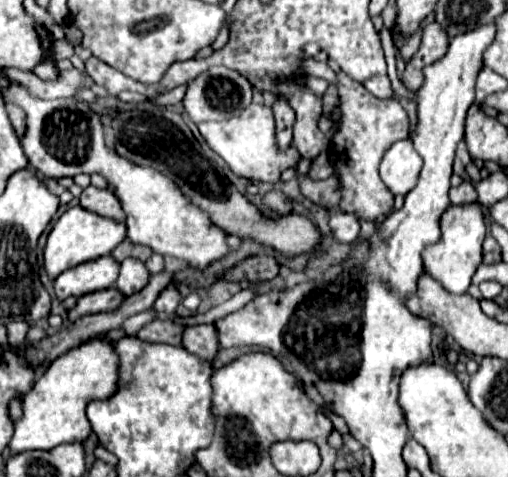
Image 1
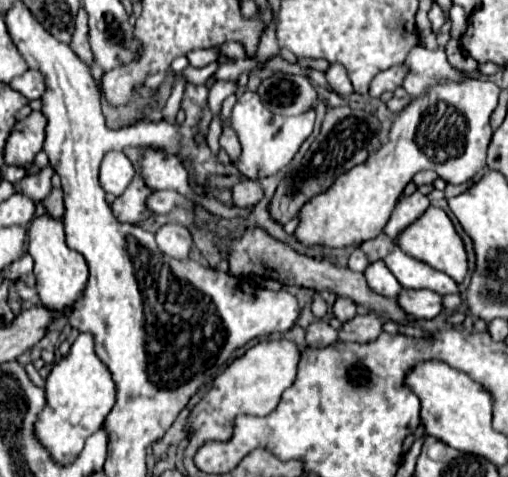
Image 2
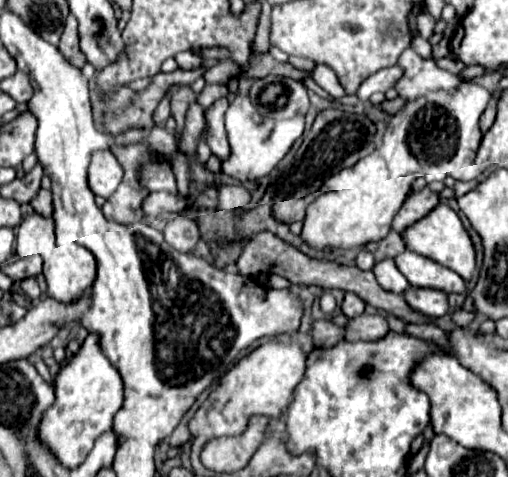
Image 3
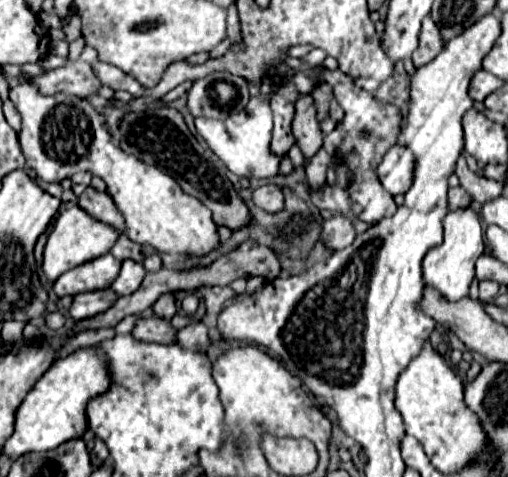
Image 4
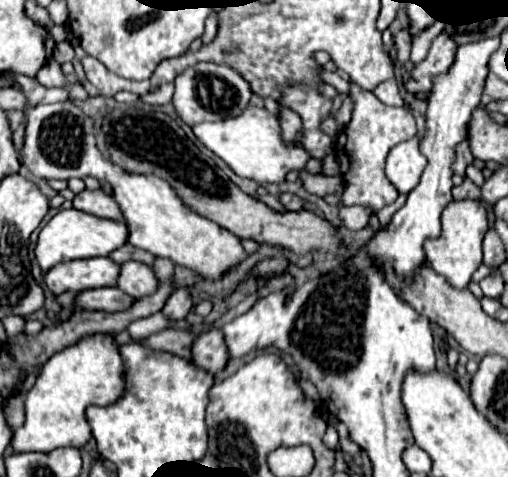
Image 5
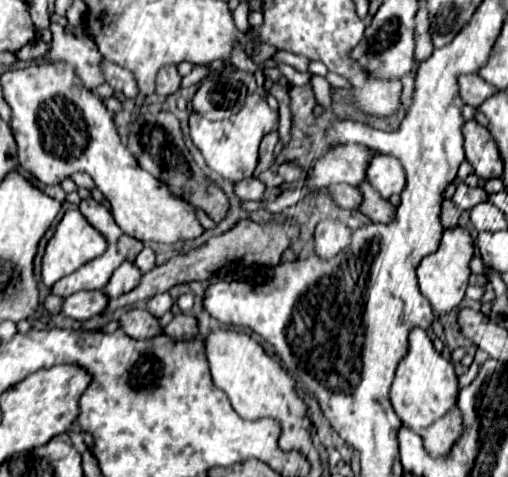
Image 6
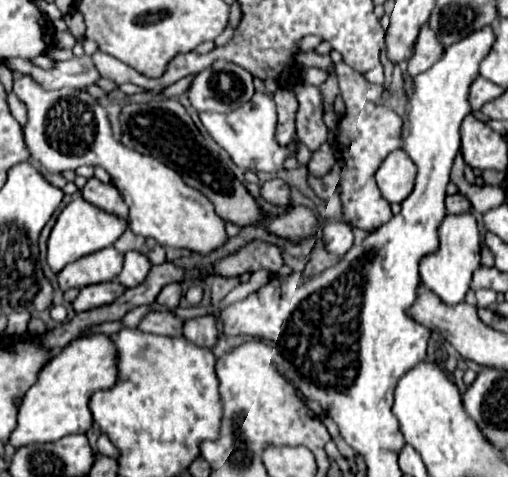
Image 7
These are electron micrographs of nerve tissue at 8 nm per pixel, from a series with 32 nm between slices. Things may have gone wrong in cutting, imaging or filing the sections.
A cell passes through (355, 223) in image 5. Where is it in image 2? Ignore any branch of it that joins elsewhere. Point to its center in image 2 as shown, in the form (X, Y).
(175, 240)

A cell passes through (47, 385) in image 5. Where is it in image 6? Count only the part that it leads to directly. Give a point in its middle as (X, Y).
(42, 406)

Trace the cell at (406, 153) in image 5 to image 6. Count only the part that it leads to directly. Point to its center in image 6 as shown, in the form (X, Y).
(385, 176)

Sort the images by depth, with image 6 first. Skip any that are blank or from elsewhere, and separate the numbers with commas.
6, 2, 3, 4, 7, 1, 5

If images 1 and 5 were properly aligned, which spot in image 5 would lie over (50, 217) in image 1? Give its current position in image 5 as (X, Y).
(41, 217)

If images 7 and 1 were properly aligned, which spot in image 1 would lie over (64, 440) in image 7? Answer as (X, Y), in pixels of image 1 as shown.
(61, 448)

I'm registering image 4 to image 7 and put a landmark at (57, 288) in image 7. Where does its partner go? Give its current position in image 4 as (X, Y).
(54, 296)

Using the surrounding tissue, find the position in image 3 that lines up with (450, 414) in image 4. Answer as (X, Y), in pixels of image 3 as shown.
(66, 412)

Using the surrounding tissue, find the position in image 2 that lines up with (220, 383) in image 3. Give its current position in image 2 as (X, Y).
(211, 385)

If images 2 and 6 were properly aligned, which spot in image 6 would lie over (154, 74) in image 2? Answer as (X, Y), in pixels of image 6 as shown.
(345, 77)

